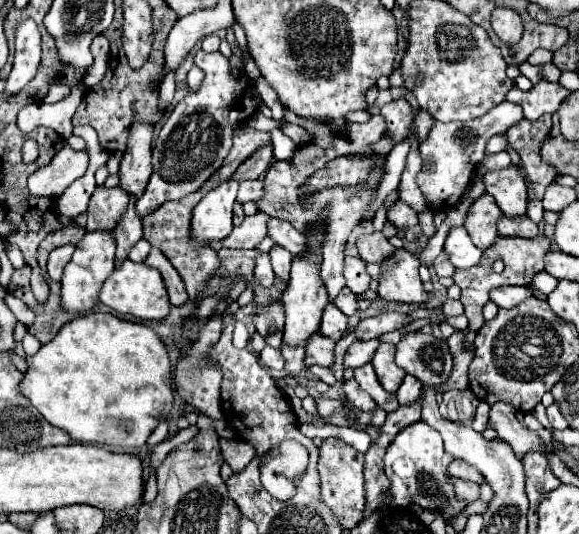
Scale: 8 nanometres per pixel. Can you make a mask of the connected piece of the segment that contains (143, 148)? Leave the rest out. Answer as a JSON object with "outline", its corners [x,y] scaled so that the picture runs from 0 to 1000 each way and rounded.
{"outline":[[[228,230],[221,275],[207,305],[207,350],[242,369],[263,328],[263,245],[259,230]]]}

